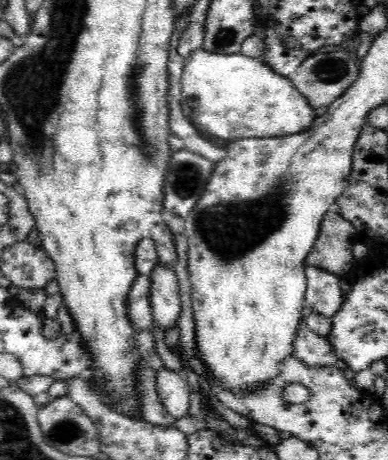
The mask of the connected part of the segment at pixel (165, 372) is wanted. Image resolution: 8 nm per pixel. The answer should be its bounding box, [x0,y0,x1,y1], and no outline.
[157,367,191,419]

